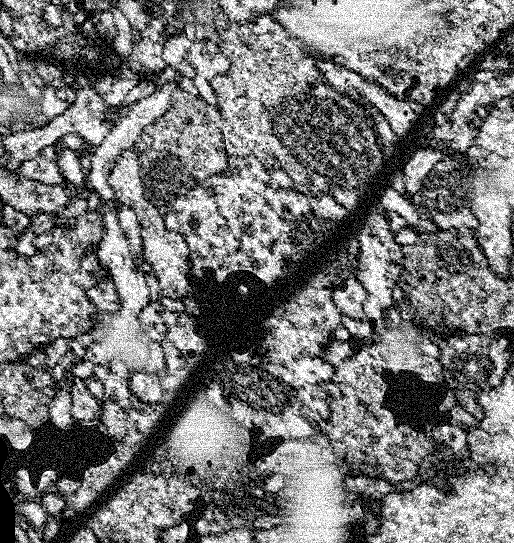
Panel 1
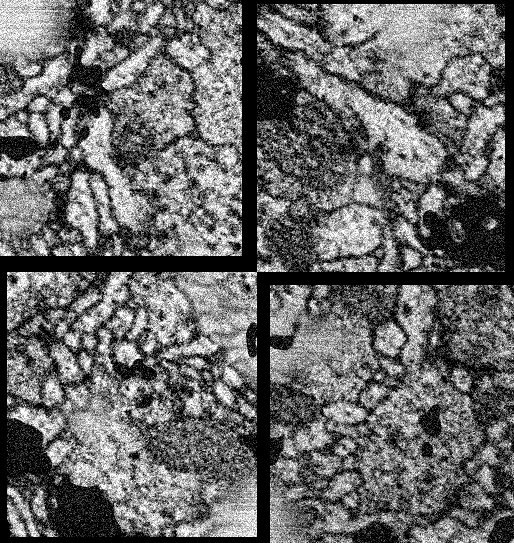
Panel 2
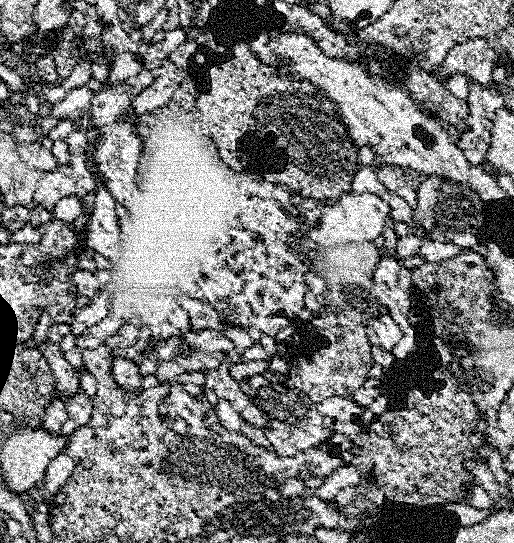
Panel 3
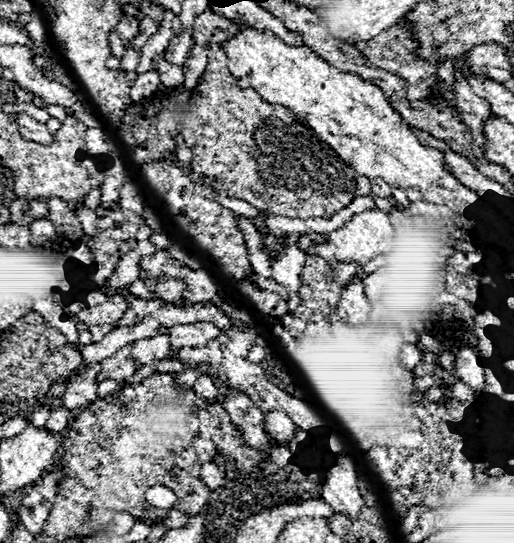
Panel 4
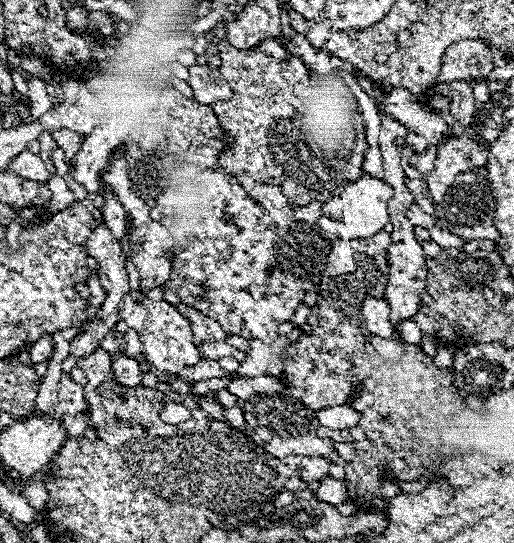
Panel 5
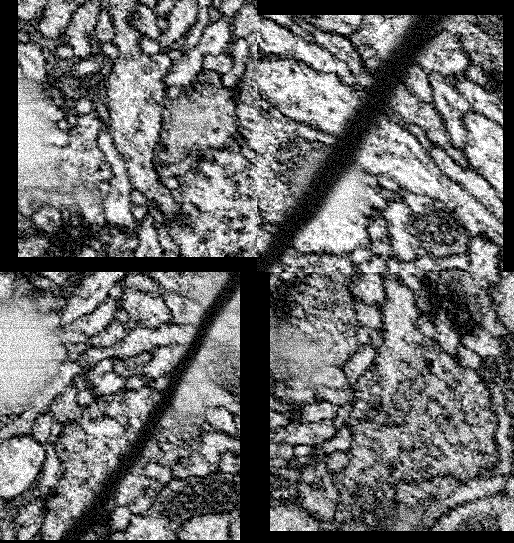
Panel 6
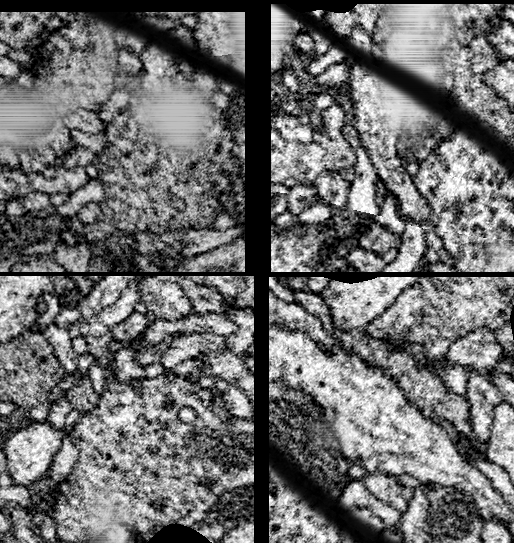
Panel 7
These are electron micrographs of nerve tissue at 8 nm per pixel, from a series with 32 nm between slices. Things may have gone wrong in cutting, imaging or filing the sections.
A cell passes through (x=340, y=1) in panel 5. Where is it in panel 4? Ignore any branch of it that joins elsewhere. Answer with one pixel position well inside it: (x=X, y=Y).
(x=362, y=11)

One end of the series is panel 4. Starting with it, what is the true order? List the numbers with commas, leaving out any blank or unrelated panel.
4, 6, 7, 3, 2, 1, 5

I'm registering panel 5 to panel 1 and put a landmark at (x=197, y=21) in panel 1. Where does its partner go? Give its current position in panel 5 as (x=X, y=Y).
(x=197, y=46)

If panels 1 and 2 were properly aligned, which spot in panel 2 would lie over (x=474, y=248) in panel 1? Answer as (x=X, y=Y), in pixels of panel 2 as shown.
(x=509, y=289)

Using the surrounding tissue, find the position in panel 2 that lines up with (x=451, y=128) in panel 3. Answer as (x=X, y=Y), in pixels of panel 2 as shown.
(x=450, y=142)

